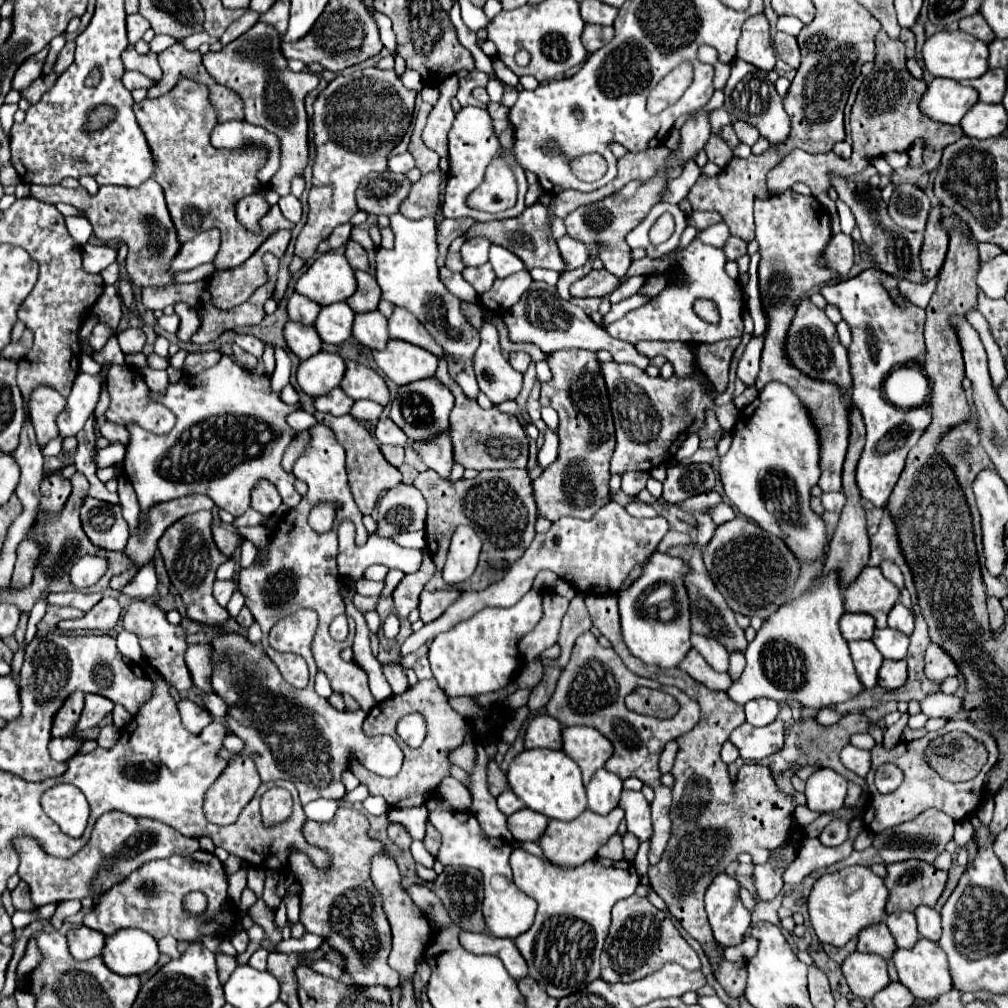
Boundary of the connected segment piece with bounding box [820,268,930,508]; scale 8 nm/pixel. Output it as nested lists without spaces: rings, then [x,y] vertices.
[[[868,268],[854,278],[826,284],[820,294],[828,304],[836,306],[852,330],[852,344],[848,348],[850,374],[852,374],[852,402],[862,412],[866,424],[866,446],[858,462],[856,484],[860,496],[876,508],[884,508],[892,494],[894,484],[902,472],[908,450],[918,442],[930,424],[926,408],[900,410],[894,408],[882,394],[882,380],[898,362],[916,360],[924,356],[924,310],[914,306],[898,288],[898,280],[880,268]]]

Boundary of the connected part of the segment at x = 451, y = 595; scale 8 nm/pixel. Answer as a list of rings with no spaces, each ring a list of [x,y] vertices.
[[[422,592],[420,594],[420,620],[424,624],[440,618],[444,614],[444,610],[458,598],[458,592]]]

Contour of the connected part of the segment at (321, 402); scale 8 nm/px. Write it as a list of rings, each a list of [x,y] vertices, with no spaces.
[[[334,388],[330,390],[328,394],[324,396],[318,396],[314,400],[314,408],[318,412],[326,412],[326,414],[332,414],[332,416],[342,416],[342,414],[348,414],[350,408],[352,408],[354,400],[348,398],[342,388]]]

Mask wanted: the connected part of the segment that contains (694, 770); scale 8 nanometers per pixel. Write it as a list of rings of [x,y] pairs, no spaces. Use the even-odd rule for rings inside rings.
[[[586,596],[584,602],[594,626],[610,640],[614,652],[622,658],[630,672],[642,678],[658,680],[664,686],[676,686],[700,704],[700,724],[686,736],[680,736],[676,740],[680,750],[672,768],[674,798],[670,806],[670,820],[694,820],[694,824],[672,824],[672,836],[662,854],[662,860],[656,866],[648,868],[648,876],[654,892],[666,902],[668,912],[694,940],[700,942],[702,950],[710,958],[718,984],[730,996],[738,998],[746,988],[748,972],[744,964],[728,962],[724,958],[724,948],[714,940],[712,928],[708,924],[704,894],[710,882],[720,872],[724,872],[738,858],[738,854],[748,852],[752,854],[754,864],[764,864],[770,850],[782,846],[796,828],[794,808],[798,806],[798,802],[794,796],[782,792],[776,786],[770,768],[762,764],[745,764],[740,768],[736,780],[730,778],[728,766],[720,758],[720,748],[728,740],[732,730],[746,720],[742,706],[734,704],[726,692],[710,692],[708,688],[686,676],[680,668],[662,672],[662,668],[650,668],[638,658],[630,656],[630,650],[622,642],[616,596]],[[698,820],[718,820],[718,824],[698,824]]]

